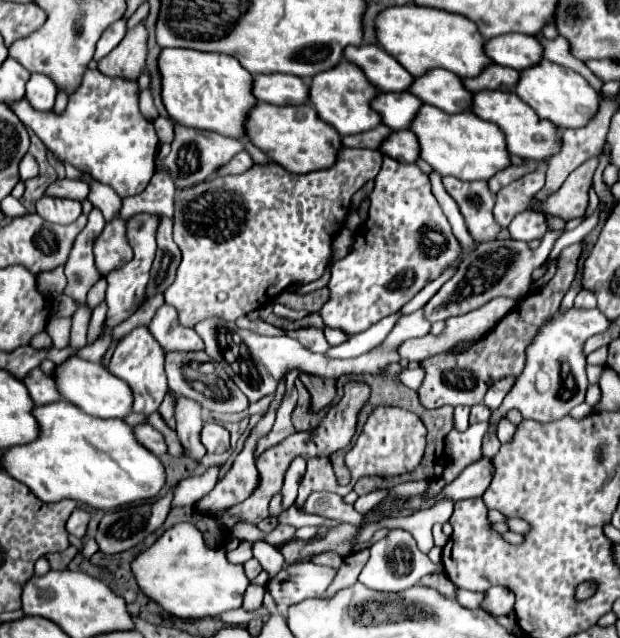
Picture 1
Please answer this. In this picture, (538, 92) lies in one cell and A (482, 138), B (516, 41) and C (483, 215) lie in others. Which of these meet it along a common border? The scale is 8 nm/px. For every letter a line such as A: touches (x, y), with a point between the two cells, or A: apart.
A: apart
B: touches (531, 66)
C: apart

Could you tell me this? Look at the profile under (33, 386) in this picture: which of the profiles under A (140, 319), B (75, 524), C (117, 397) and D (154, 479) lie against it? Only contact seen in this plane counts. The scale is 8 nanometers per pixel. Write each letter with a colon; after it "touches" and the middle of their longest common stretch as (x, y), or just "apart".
A: apart
B: apart
C: touches (57, 388)
D: touches (49, 403)

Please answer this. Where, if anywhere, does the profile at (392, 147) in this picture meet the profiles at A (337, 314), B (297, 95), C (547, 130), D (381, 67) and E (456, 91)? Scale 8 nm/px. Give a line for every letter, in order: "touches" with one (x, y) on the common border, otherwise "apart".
A: touches (397, 160)
B: apart
C: apart
D: apart
E: apart

